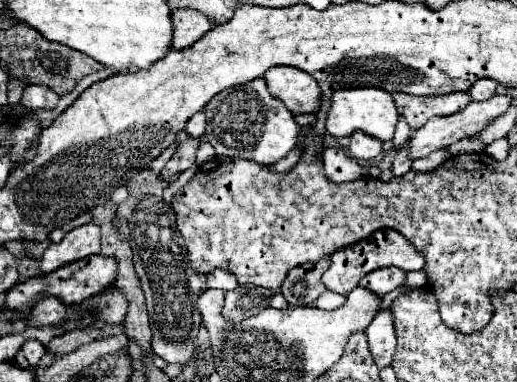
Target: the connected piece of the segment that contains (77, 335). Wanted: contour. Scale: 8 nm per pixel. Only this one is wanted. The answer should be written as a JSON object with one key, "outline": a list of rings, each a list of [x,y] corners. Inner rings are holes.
{"outline":[[[83,327],[83,329],[73,329],[61,337],[53,337],[51,343],[47,345],[47,351],[55,351],[55,355],[59,353],[67,353],[67,351],[73,351],[75,347],[83,345],[83,343],[89,343],[91,339],[97,339],[99,335],[99,329],[95,327]]]}

